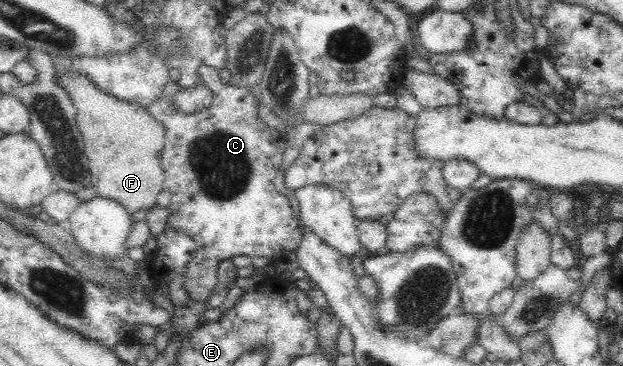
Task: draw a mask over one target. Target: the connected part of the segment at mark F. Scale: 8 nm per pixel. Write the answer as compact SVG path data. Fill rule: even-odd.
M67 71L57 77L59 87L65 90L77 110L77 126L83 134L85 155L89 160L92 173L92 187L97 196L109 198L120 203L130 214L152 207L156 203L157 194L164 187L164 169L160 164L160 151L164 146L164 125L157 121L149 109L136 104L121 101L106 91L101 91L95 84L80 73Z

